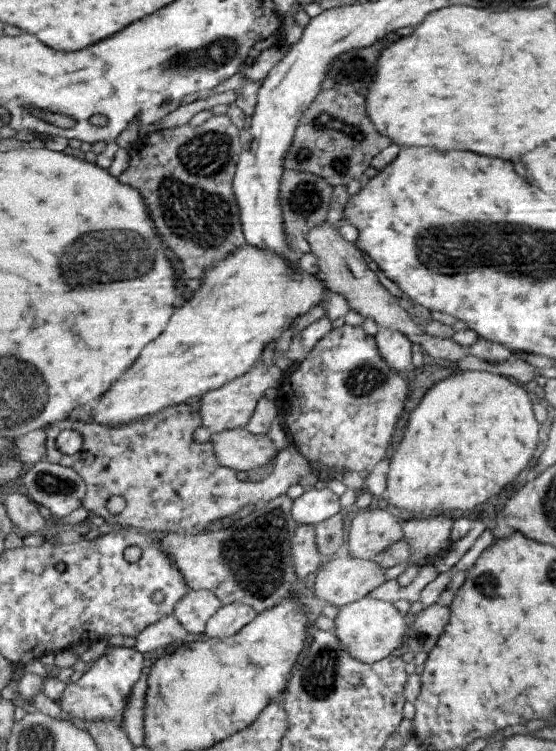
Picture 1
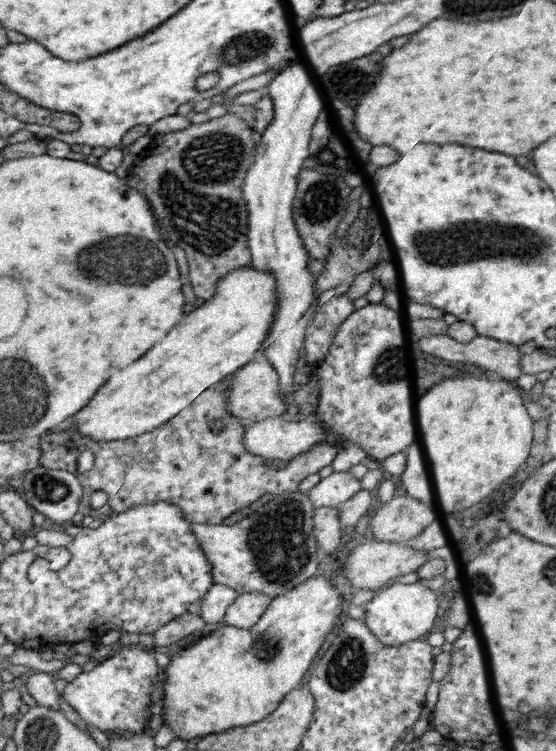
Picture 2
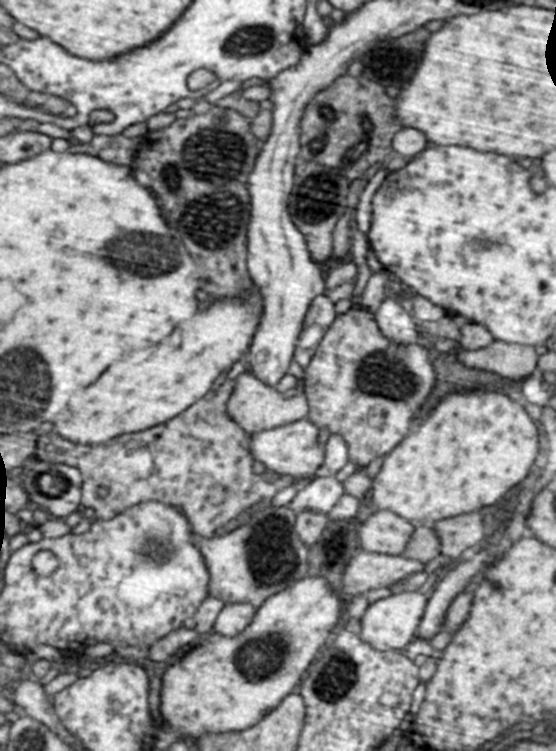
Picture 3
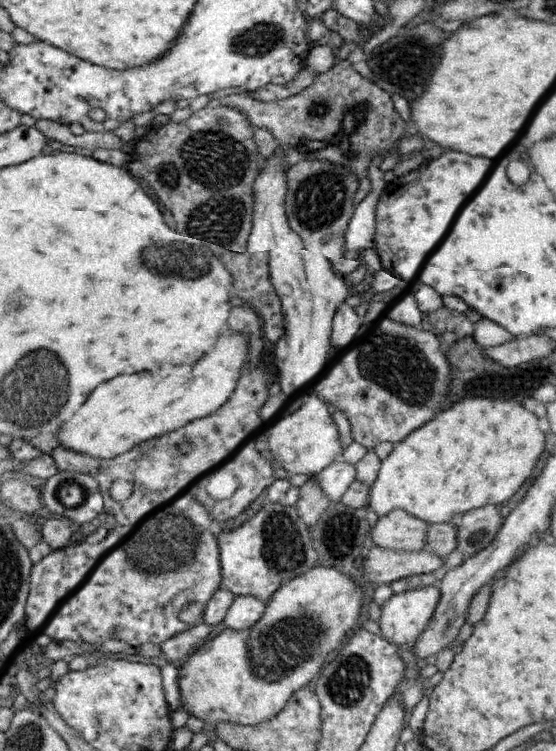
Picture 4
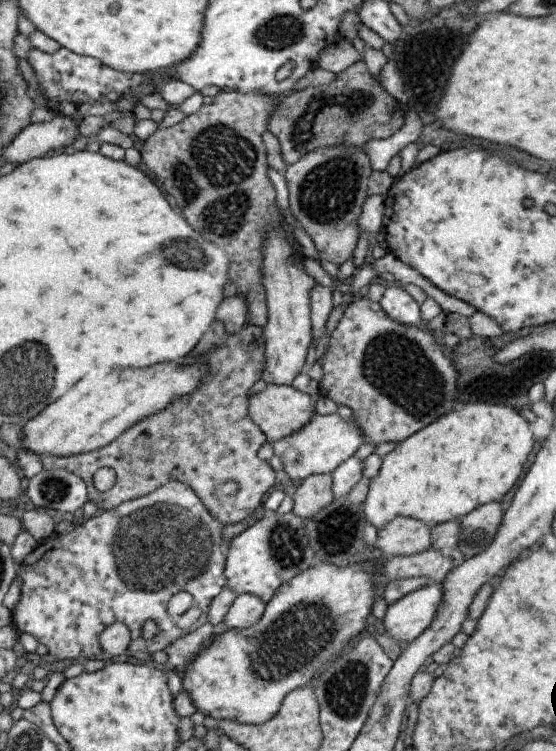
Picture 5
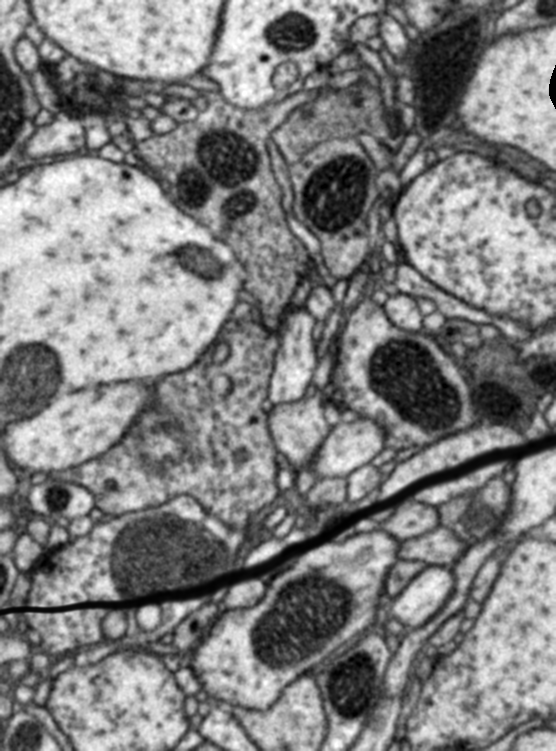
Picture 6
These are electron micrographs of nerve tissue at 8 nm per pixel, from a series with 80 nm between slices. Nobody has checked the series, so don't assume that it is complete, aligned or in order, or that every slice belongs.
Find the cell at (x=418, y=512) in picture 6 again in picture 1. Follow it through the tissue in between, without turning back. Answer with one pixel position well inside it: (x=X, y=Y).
(x=371, y=531)

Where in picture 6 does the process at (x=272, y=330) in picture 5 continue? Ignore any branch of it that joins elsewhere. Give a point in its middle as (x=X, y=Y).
(x=293, y=363)

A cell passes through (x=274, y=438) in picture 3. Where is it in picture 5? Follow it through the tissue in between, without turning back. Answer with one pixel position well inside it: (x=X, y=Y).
(x=325, y=441)

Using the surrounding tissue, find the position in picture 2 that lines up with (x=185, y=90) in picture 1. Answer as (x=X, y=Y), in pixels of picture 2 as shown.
(x=190, y=94)

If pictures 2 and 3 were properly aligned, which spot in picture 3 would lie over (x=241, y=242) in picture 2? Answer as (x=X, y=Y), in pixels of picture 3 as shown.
(x=239, y=237)

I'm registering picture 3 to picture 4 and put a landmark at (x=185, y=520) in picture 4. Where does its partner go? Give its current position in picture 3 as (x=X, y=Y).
(x=183, y=527)

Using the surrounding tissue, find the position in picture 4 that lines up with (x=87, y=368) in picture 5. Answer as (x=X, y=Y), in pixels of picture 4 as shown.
(x=104, y=375)

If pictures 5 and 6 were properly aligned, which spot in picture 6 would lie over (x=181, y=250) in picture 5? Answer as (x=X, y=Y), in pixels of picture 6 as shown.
(x=182, y=255)

